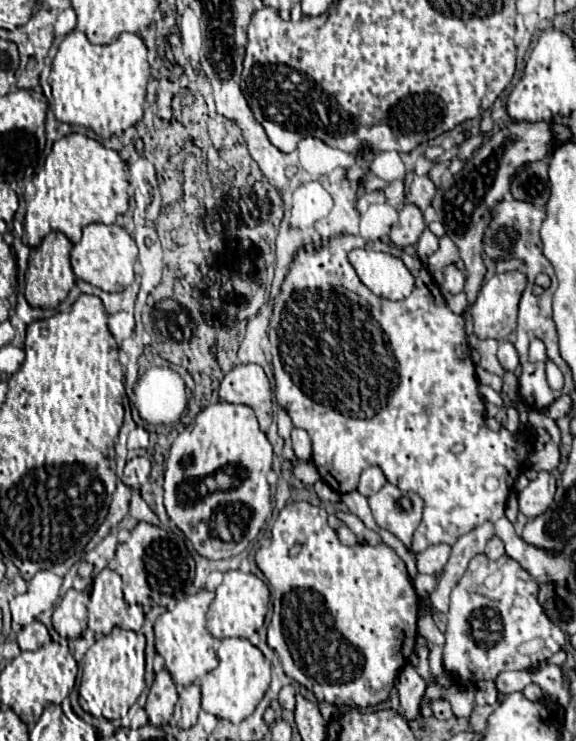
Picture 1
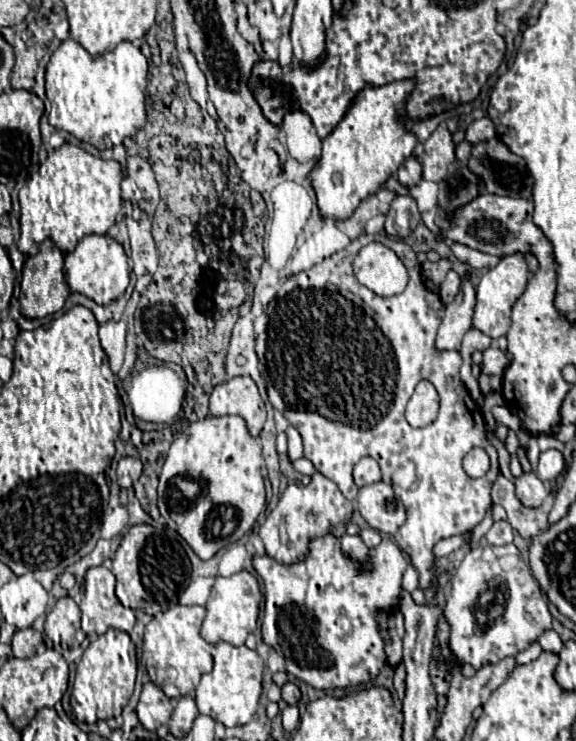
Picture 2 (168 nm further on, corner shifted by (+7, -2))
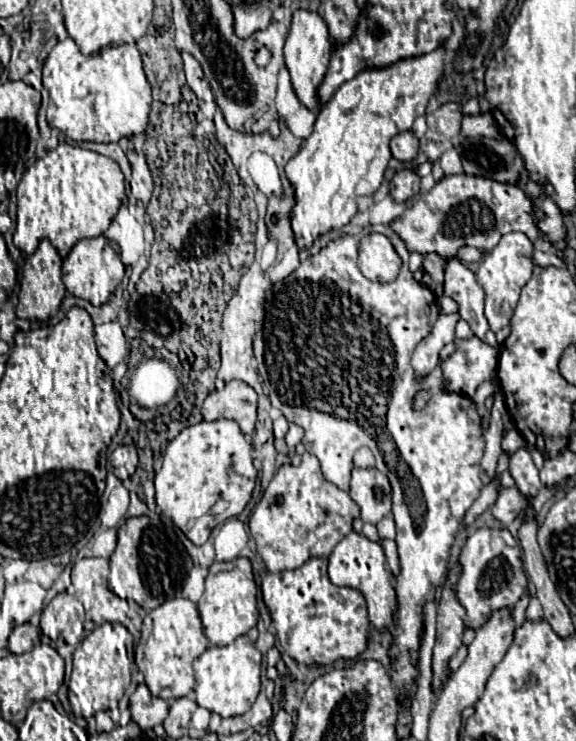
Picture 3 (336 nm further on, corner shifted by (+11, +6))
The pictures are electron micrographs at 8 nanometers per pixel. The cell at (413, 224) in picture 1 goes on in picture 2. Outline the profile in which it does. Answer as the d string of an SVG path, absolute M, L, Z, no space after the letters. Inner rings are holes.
M397 195L391 203L391 209L387 213L385 231L391 237L405 239L421 221L421 213L417 209L417 203L411 195Z

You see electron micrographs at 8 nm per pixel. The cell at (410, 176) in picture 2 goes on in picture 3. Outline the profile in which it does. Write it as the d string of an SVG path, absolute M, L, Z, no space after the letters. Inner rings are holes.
M405 131L401 135L393 137L391 143L391 153L395 159L403 161L403 163L411 163L417 157L417 137L411 131Z

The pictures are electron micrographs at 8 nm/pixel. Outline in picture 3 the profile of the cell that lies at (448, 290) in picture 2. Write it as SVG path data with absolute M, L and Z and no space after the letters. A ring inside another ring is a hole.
M449 259L445 269L443 293L459 305L459 315L469 323L471 331L485 343L499 347L495 333L489 329L483 315L483 289L479 287L475 275L459 261Z

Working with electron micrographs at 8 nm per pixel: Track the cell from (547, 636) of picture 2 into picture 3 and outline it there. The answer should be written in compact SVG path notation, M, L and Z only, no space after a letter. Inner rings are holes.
M531 597L531 601L529 601L529 607L527 607L527 611L525 611L525 619L527 619L527 621L543 621L541 603L539 603L535 597Z

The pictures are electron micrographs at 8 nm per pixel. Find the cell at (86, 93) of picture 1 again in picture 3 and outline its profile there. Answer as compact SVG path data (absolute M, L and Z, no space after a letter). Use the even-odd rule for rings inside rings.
M59 41L45 59L43 87L49 91L46 119L73 141L109 143L139 135L147 127L151 111L151 87L145 79L141 53L135 43L107 47L95 55L83 55L75 41Z

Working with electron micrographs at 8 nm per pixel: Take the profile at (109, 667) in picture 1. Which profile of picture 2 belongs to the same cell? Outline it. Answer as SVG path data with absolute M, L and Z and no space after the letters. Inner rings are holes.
M109 629L107 633L99 635L93 643L89 643L77 665L75 687L73 687L73 697L81 703L87 723L111 717L119 719L121 709L133 695L135 673L137 673L136 649L131 637L125 631Z

